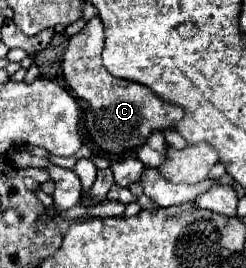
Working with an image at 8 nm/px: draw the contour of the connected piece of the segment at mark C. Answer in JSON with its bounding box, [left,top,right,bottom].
[62,16,184,160]

